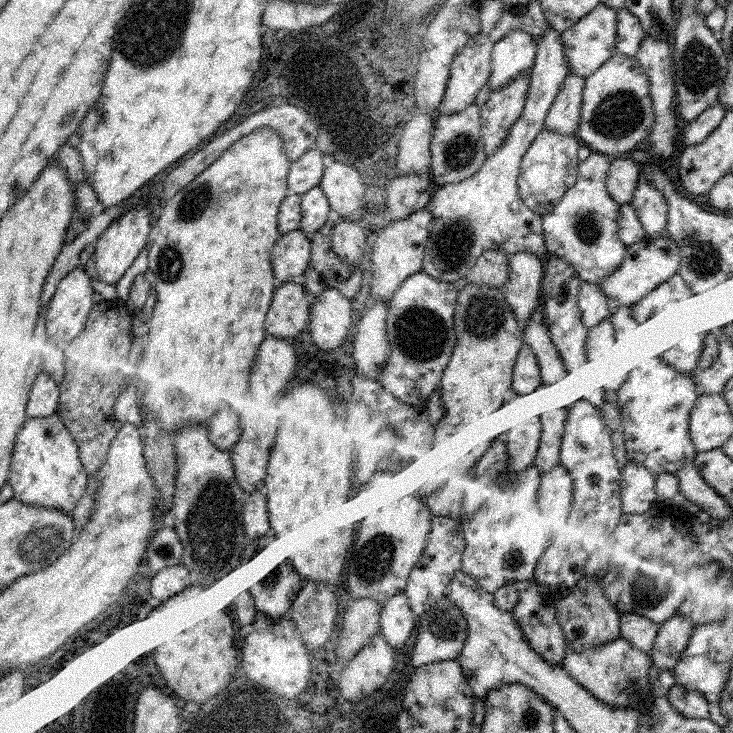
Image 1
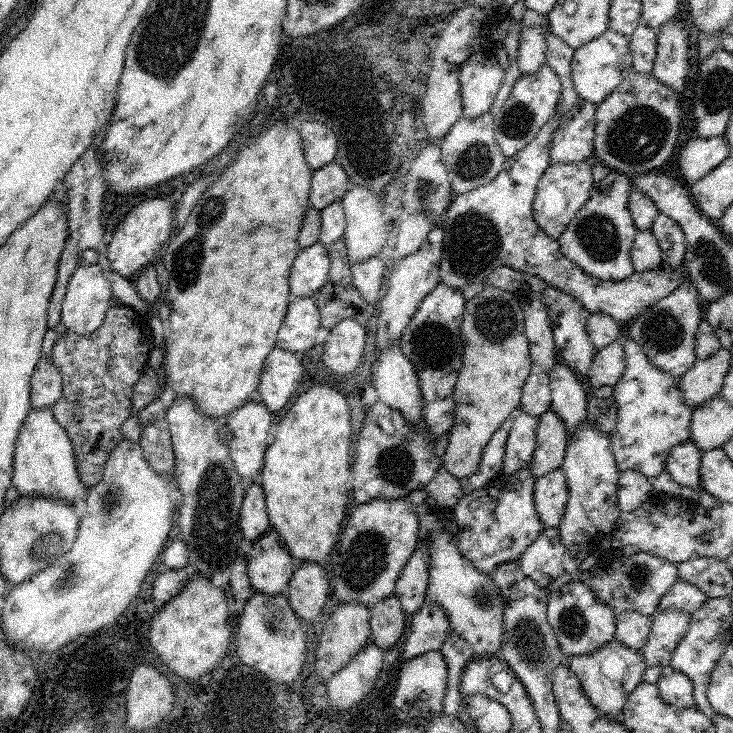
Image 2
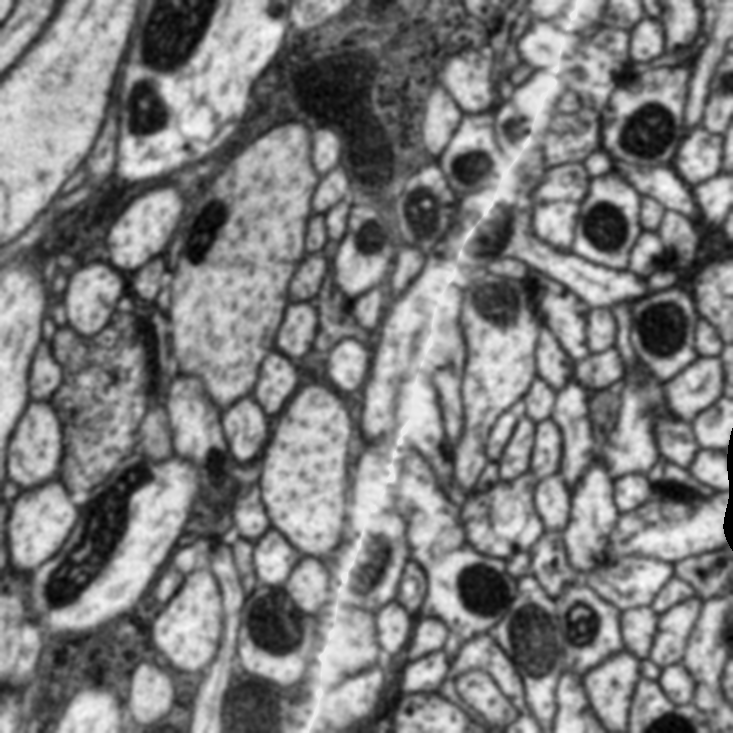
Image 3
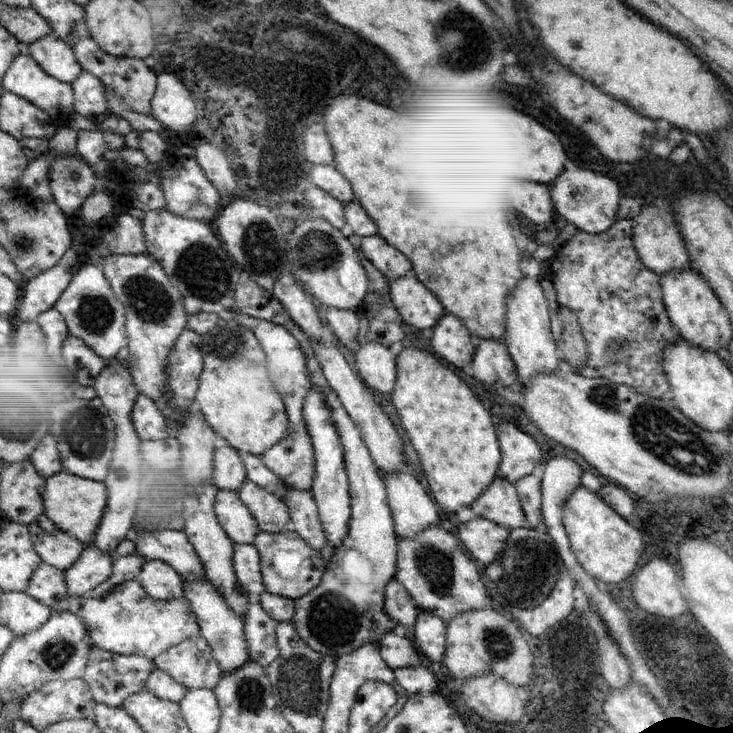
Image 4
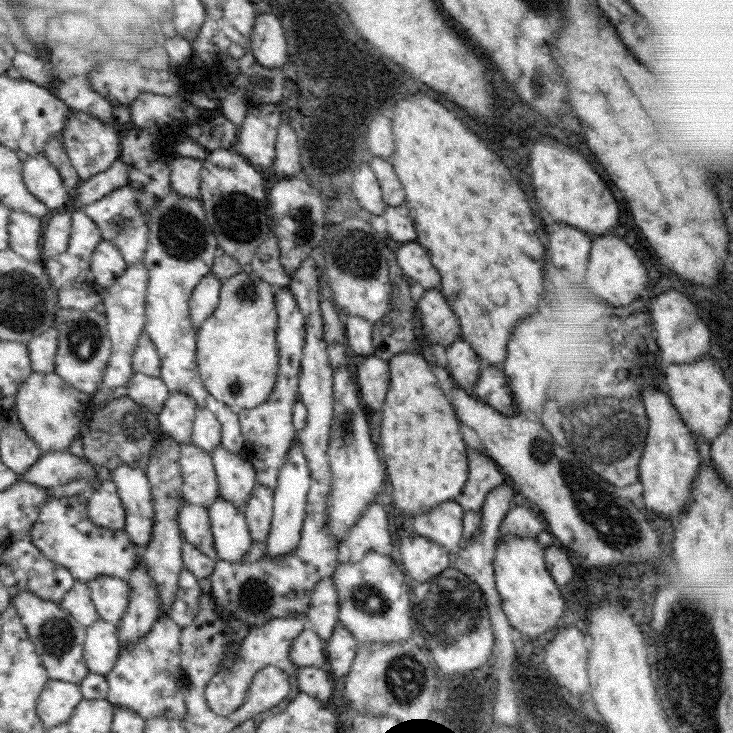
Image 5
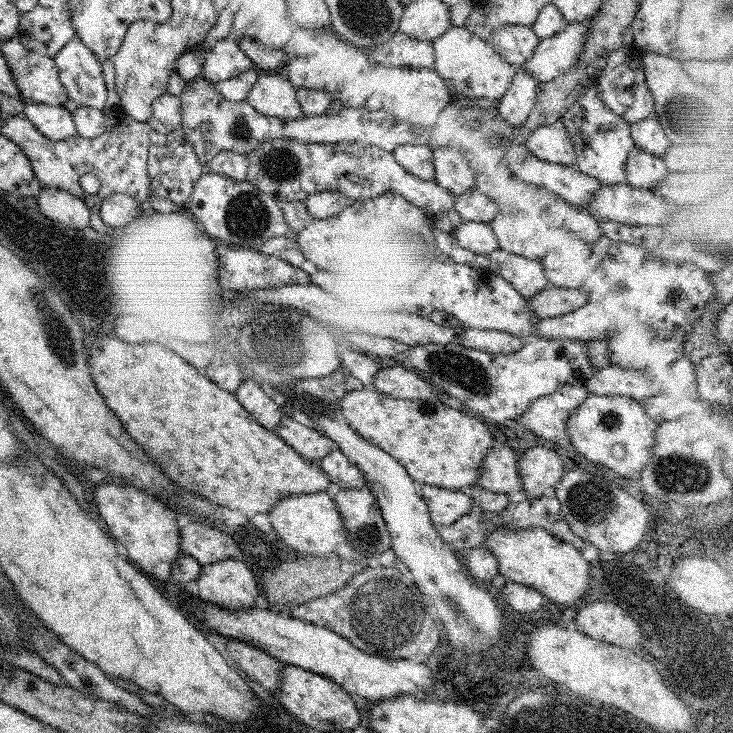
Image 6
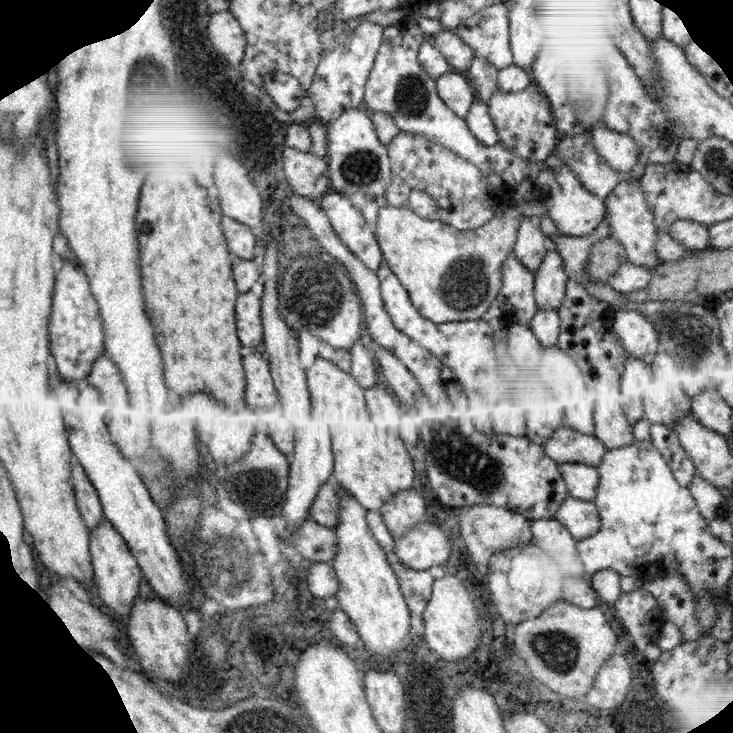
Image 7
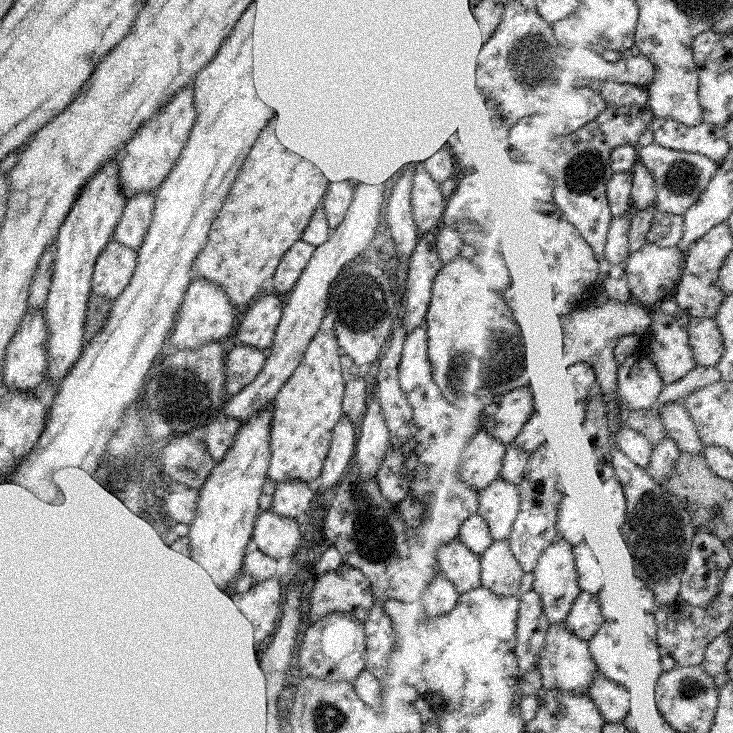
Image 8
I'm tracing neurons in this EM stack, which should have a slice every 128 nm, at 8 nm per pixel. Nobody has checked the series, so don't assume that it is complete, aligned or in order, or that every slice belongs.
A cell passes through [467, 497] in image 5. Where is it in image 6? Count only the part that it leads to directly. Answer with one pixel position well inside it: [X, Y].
[446, 506]

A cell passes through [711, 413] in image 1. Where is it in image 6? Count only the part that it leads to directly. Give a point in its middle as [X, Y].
[515, 44]

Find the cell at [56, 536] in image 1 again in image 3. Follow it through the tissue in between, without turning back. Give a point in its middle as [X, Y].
[40, 517]

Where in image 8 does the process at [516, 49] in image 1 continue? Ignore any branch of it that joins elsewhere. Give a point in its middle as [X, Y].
[555, 0]

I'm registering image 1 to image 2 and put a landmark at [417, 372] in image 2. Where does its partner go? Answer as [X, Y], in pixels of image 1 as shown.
[408, 362]

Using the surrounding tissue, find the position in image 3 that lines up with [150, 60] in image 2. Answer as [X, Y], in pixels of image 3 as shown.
[147, 67]

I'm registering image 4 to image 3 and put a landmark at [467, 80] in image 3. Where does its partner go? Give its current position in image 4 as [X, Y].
[173, 122]

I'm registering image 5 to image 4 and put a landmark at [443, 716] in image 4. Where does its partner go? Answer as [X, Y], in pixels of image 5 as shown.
[327, 722]

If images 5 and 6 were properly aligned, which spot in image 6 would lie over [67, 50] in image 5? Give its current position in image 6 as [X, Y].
[122, 15]

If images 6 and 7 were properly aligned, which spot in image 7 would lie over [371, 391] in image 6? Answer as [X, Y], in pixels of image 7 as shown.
[347, 382]

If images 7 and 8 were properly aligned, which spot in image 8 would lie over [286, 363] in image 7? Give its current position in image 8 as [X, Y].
[301, 327]

